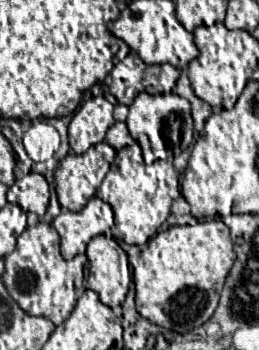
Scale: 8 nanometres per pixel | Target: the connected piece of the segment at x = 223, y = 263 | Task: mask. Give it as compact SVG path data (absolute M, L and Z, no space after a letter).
M204 221L194 227L176 225L160 231L145 248L138 256L128 256L136 285L136 311L150 323L176 333L204 325L218 305L226 275L236 259L228 227L222 221Z

